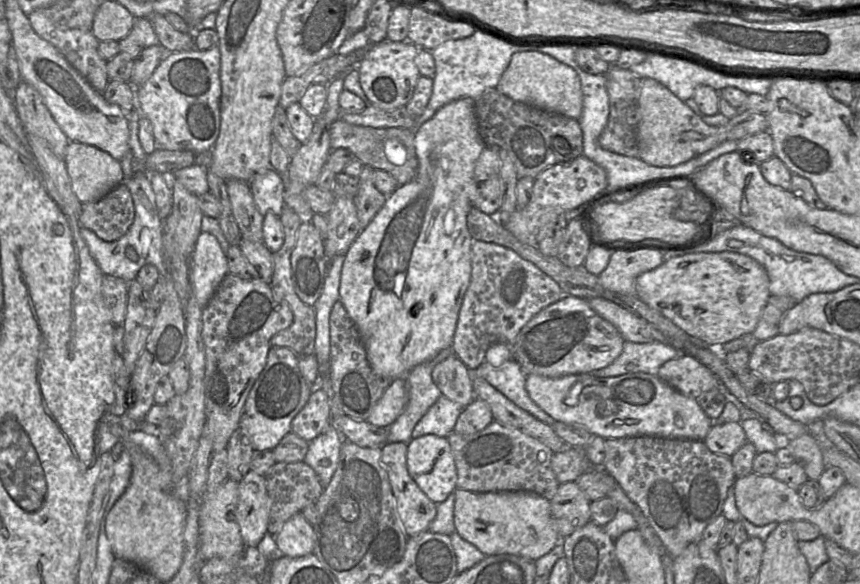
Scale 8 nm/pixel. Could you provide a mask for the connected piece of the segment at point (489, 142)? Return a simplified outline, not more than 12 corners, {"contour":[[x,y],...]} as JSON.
{"contour":[[475,99],[486,147],[518,178],[583,153],[576,119],[514,101]]}

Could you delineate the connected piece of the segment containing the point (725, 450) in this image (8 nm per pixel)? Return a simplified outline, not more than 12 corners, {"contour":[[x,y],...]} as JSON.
{"contour":[[740,422],[714,423],[703,440],[730,458],[747,441]]}

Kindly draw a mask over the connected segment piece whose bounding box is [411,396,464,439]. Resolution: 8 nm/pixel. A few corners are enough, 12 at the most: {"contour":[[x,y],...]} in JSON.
{"contour":[[440,396],[415,425],[412,439],[447,438],[463,409]]}

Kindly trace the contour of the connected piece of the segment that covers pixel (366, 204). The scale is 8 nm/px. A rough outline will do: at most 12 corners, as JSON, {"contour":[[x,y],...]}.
{"contour":[[364,166],[354,197],[365,229],[387,197],[374,185],[375,169]]}

